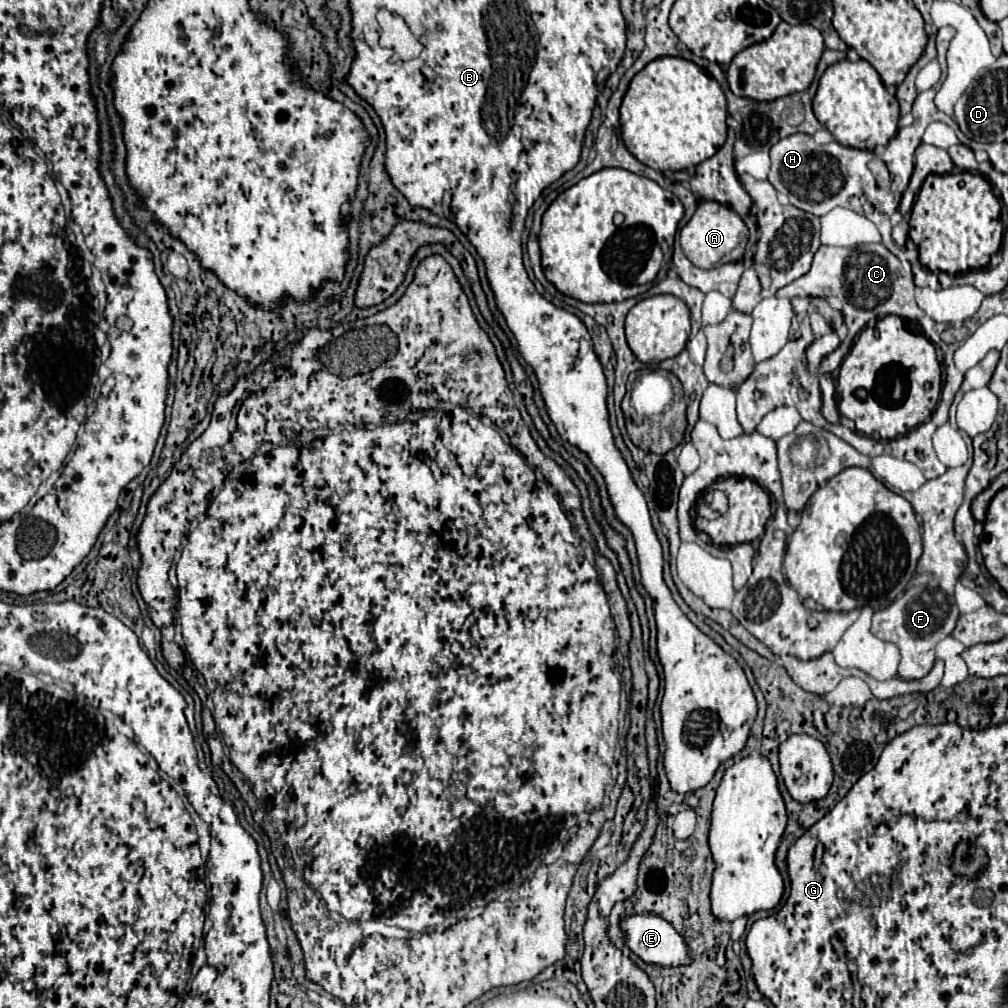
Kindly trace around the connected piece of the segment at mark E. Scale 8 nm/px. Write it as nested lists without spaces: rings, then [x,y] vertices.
[[[640,912],[640,914],[628,914],[620,918],[620,928],[624,932],[624,944],[646,964],[654,964],[660,968],[678,968],[688,966],[694,962],[688,944],[684,942],[682,934],[676,932],[676,928],[664,920],[662,916],[654,912]]]

